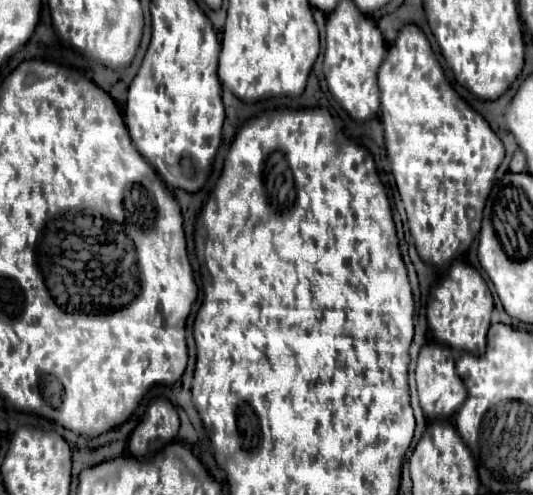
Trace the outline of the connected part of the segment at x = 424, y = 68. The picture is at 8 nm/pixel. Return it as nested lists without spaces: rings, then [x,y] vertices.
[[[405,25],[395,45],[389,47],[387,57],[379,67],[379,91],[387,157],[407,213],[407,223],[415,241],[415,249],[423,263],[443,267],[455,257],[463,257],[479,233],[487,195],[495,183],[495,173],[505,157],[503,143],[493,133],[489,123],[477,111],[473,111],[449,85],[439,61],[431,51],[427,37],[415,25]]]

